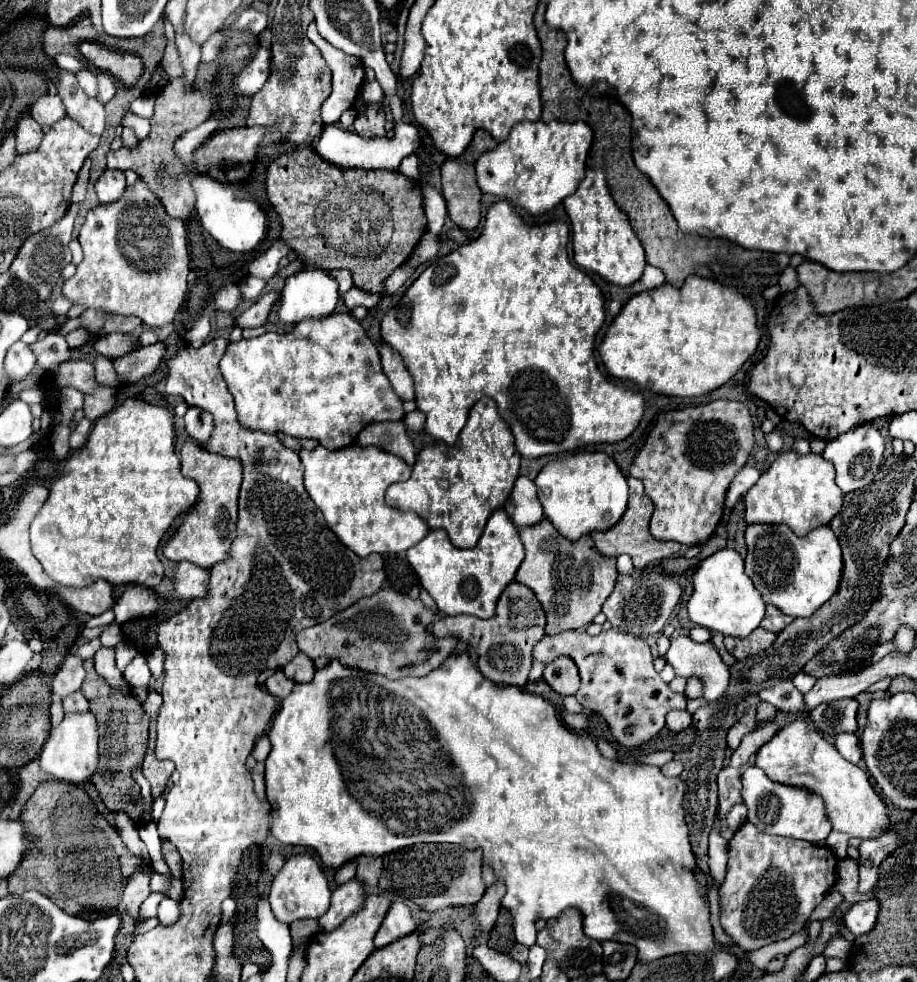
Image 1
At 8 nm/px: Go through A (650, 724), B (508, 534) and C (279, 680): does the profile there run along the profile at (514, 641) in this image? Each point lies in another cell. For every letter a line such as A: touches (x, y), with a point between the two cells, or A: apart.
A: touches (535, 645)
B: touches (478, 616)
C: apart

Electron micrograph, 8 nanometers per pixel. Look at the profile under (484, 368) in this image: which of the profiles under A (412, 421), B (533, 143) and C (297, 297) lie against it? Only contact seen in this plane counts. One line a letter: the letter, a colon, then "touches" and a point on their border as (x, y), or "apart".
A: touches (424, 417)
B: touches (512, 204)
C: apart

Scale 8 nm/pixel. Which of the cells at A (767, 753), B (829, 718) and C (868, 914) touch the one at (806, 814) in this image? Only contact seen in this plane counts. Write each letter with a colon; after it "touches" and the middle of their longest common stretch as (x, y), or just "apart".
A: touches (800, 787)
B: apart
C: apart

